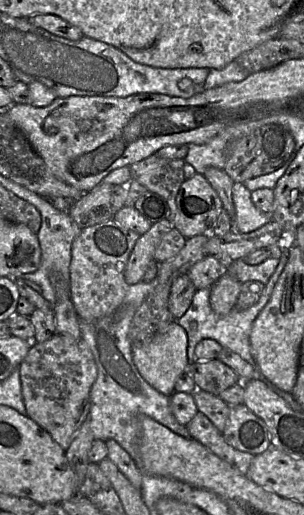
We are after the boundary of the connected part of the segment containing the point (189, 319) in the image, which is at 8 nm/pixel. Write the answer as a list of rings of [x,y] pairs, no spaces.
[[[287,251],[281,254],[281,258],[272,276],[264,285],[259,300],[251,307],[245,310],[232,309],[227,315],[216,314],[210,305],[210,288],[202,288],[197,290],[193,296],[192,302],[186,313],[176,320],[176,322],[186,331],[188,338],[187,345],[187,359],[189,367],[196,361],[194,356],[194,349],[197,343],[203,339],[213,339],[217,341],[223,348],[229,349],[237,353],[246,362],[256,368],[256,363],[253,358],[250,347],[250,332],[252,325],[260,314],[262,309],[266,306],[270,299],[274,286],[283,272],[287,263]]]

